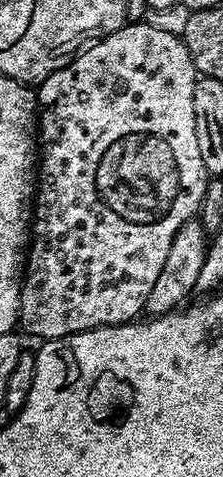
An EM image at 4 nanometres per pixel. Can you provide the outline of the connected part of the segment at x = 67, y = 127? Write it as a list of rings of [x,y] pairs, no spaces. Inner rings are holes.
[[[127,22],[122,28],[115,30],[115,34],[103,38],[95,46],[91,46],[87,51],[78,54],[70,64],[55,70],[48,78],[40,81],[39,87],[35,92],[39,109],[39,175],[35,180],[35,203],[31,221],[31,247],[27,252],[27,267],[24,269],[21,282],[21,314],[19,317],[20,327],[22,329],[25,327],[31,335],[38,336],[38,341],[58,340],[76,332],[86,332],[92,328],[106,328],[116,324],[128,324],[138,319],[145,312],[147,294],[151,294],[151,289],[155,287],[155,282],[159,279],[161,271],[163,271],[163,262],[171,251],[171,242],[175,242],[175,234],[179,234],[179,226],[183,226],[183,222],[194,219],[200,213],[201,203],[204,200],[207,173],[203,166],[203,158],[199,158],[199,141],[195,138],[195,82],[198,78],[197,67],[191,62],[191,54],[187,50],[185,41],[181,36],[167,34],[167,30],[155,30],[155,26],[144,22]]]

